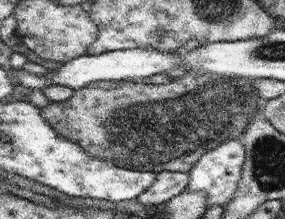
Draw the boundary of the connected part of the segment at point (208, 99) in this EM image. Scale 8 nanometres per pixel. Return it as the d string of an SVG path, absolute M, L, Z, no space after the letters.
M186 70L178 80L170 78L166 84L138 84L132 80L98 80L72 92L64 102L52 102L44 108L42 120L60 136L76 142L88 156L108 160L118 168L134 172L178 172L188 174L190 168L202 158L202 154L214 150L226 140L236 140L248 128L264 100L258 96L250 78L204 74L198 70Z

